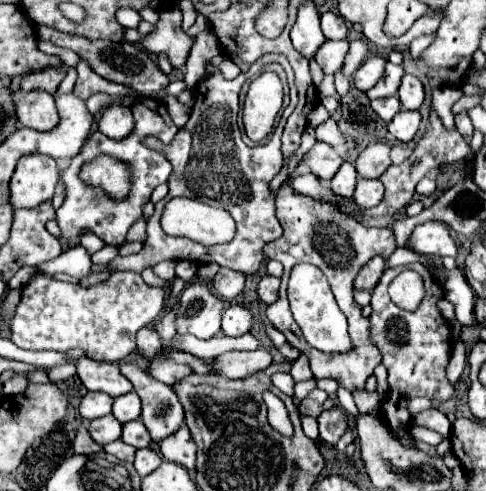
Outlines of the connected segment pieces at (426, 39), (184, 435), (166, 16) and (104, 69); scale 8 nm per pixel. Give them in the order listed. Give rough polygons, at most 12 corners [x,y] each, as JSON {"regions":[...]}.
{"regions":[[[435,34],[419,36],[409,44],[411,56],[417,60],[421,50],[425,50]],[[185,424],[161,440],[169,462],[195,468],[195,442]],[[177,4],[159,12],[141,44],[165,54],[173,68],[185,64],[193,38],[181,30]],[[39,26],[111,82],[155,98],[167,76],[131,42],[87,40]]]}

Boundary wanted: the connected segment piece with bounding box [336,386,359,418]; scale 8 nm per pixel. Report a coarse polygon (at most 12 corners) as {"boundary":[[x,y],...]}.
{"boundary":[[339,386],[339,406],[353,418],[359,415],[351,392]]}

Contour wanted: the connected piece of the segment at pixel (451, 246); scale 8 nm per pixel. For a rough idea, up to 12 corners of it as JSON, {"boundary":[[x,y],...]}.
{"boundary":[[447,224],[417,226],[405,248],[415,254],[457,258]]}

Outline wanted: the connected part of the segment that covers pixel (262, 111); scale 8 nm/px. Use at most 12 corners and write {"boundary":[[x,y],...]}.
{"boundary":[[273,72],[257,76],[243,104],[245,134],[263,142],[283,102]]}

